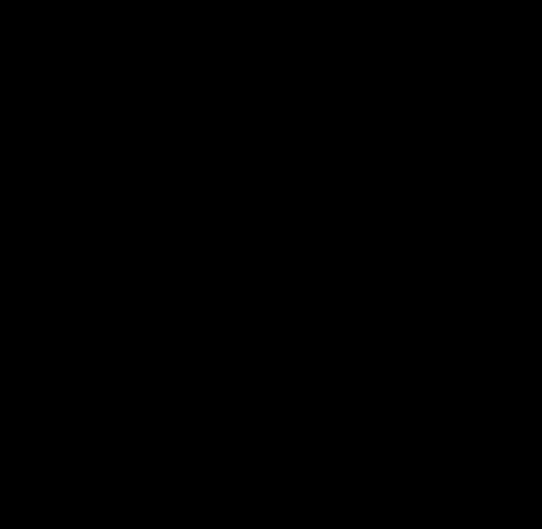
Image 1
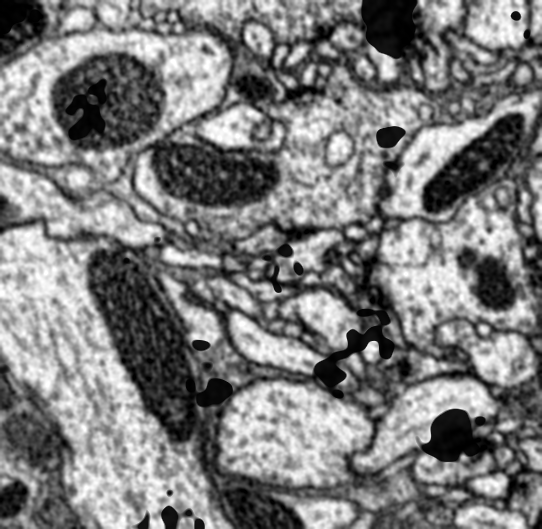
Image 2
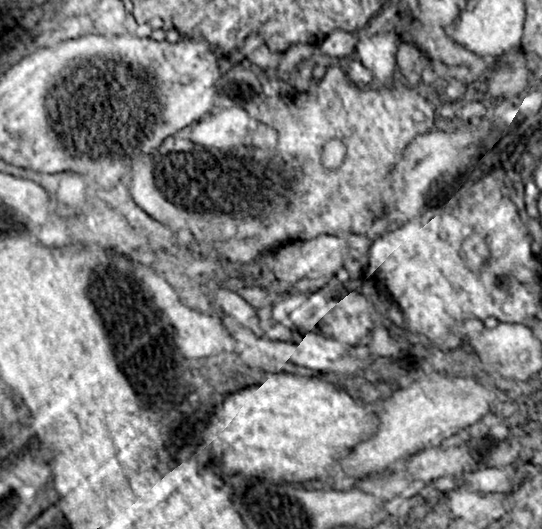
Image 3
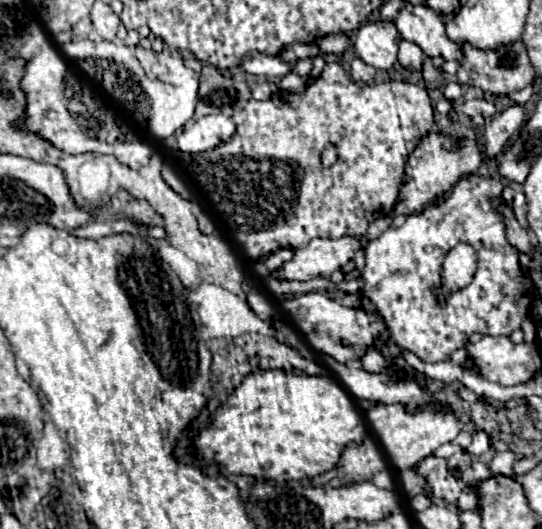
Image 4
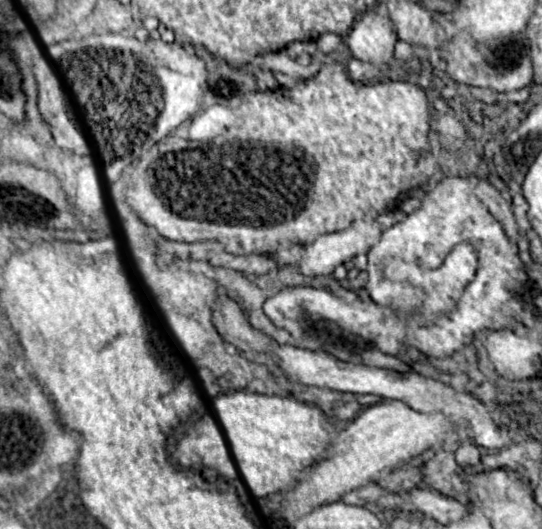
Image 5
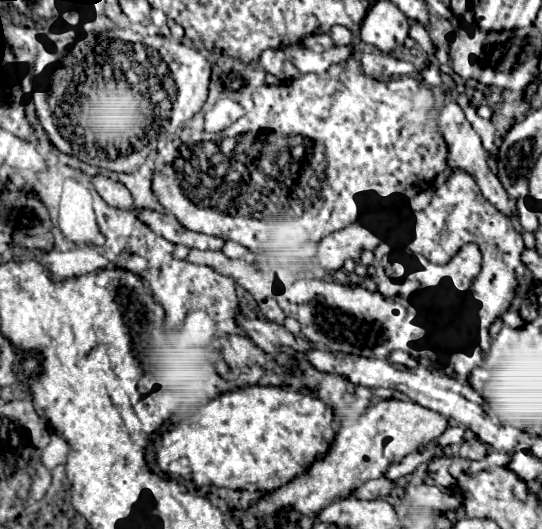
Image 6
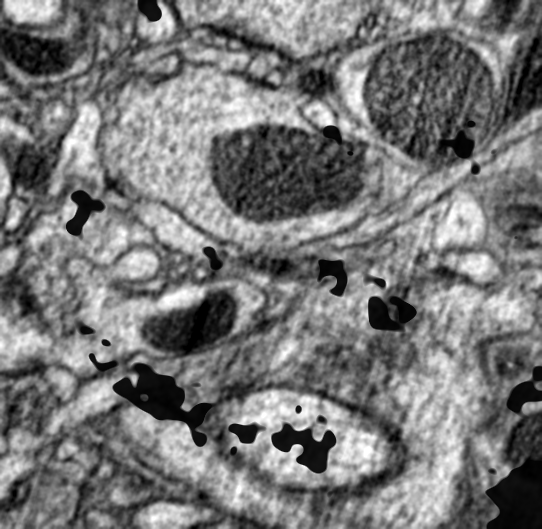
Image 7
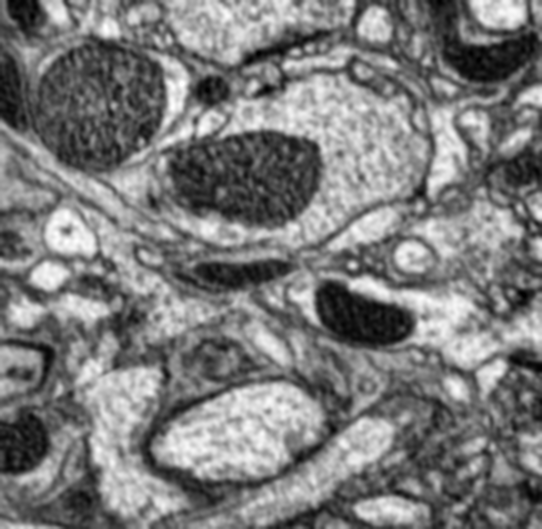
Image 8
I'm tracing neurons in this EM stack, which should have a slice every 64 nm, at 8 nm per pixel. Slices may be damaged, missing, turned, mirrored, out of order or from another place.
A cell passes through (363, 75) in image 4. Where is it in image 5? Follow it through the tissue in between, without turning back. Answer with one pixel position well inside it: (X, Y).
(360, 72)

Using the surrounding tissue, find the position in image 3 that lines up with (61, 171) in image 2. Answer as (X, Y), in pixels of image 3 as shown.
(55, 178)

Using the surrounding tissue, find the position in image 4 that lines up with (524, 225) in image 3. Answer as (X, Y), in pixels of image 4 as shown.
(512, 236)

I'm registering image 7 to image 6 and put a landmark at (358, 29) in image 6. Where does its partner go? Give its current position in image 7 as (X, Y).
(183, 29)

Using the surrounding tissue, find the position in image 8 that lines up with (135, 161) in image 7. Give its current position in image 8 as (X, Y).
(395, 168)

